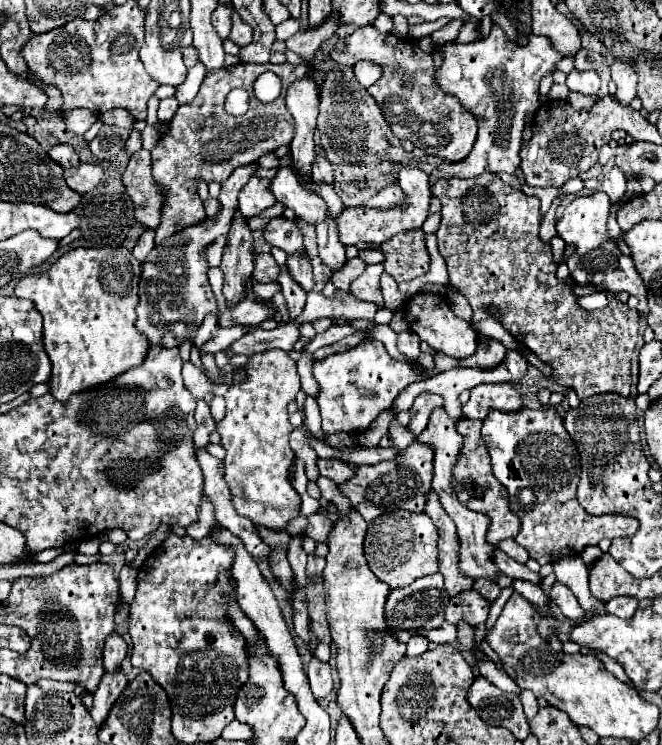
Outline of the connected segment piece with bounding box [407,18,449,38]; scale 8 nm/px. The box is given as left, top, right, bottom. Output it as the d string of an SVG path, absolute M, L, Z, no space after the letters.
M439 18L439 20L435 20L435 22L413 24L413 26L409 26L409 34L407 34L407 36L409 36L409 38L423 38L423 36L429 36L429 34L433 34L435 30L443 28L447 22L449 22L447 18Z

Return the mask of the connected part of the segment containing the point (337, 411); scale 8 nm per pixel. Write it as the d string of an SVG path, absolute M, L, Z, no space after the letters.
M363 340L359 346L331 354L313 364L313 376L319 382L319 408L323 418L323 432L361 434L387 408L391 408L397 394L411 382L423 380L407 362L393 360L379 340Z

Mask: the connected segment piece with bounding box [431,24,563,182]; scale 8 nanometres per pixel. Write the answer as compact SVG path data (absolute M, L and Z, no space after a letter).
M493 24L491 34L477 42L445 42L437 48L443 56L439 68L435 68L433 78L437 88L445 94L455 96L467 112L477 120L479 134L471 154L457 164L441 164L431 172L431 182L439 176L443 178L473 178L485 172L507 172L515 174L521 164L521 132L525 128L527 112L535 112L539 102L539 80L545 72L553 72L555 64L563 58L551 48L551 42L543 36L529 34L529 44L519 46L509 42L501 26Z

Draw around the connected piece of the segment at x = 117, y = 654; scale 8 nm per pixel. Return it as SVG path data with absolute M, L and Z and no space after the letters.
M111 632L105 640L105 648L103 648L103 664L107 672L115 672L117 666L121 664L121 660L127 654L127 642L117 634Z

